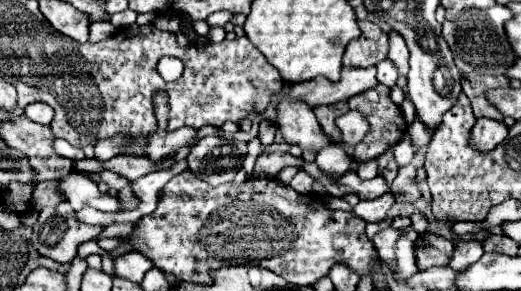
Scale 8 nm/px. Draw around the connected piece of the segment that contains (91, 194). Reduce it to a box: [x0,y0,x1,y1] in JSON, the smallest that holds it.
[60,171,124,213]

